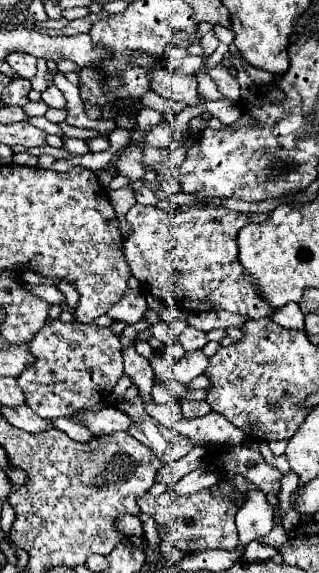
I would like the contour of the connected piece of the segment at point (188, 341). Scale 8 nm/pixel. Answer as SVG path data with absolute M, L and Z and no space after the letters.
M186 328L182 334L180 334L180 344L184 346L186 352L196 352L196 350L202 350L204 344L208 342L206 334L202 330L196 330L196 328Z

